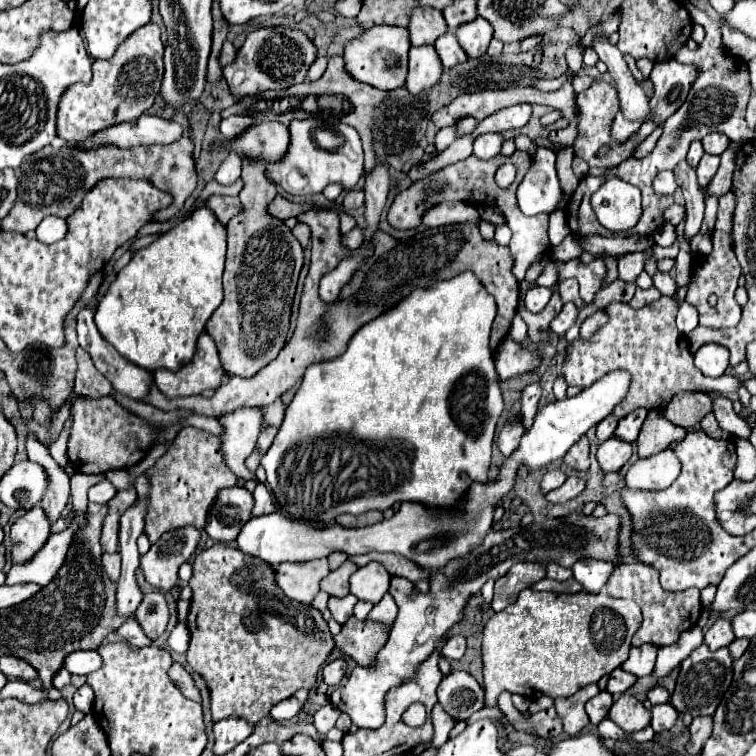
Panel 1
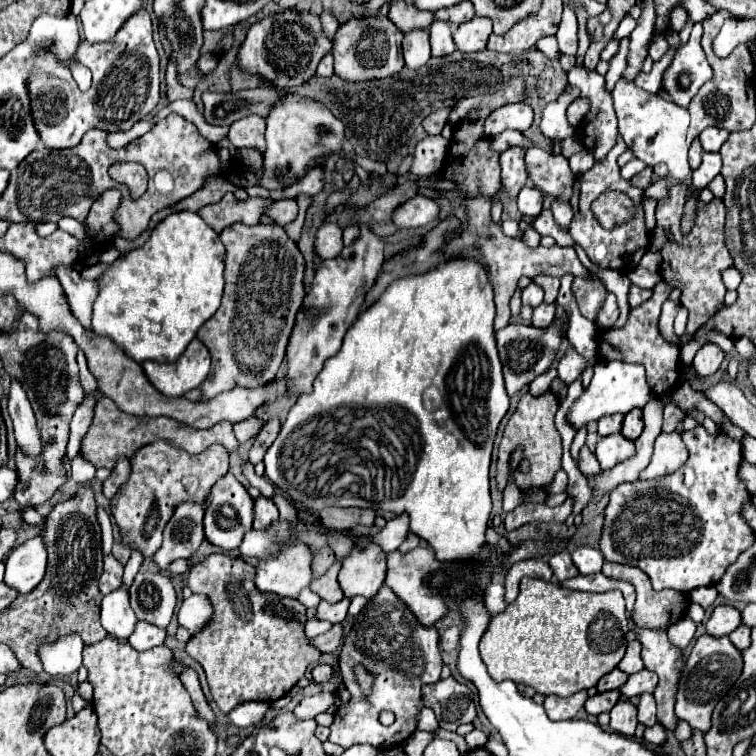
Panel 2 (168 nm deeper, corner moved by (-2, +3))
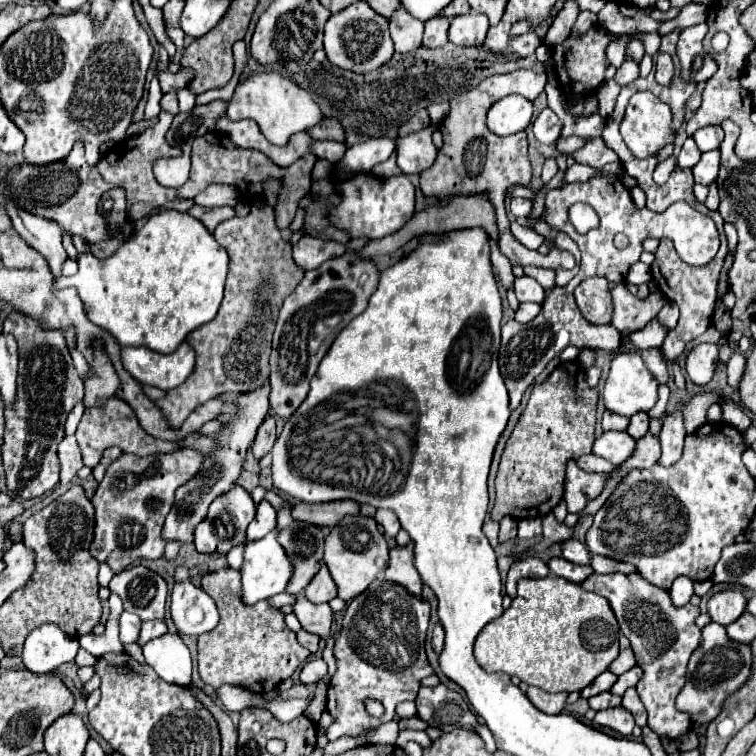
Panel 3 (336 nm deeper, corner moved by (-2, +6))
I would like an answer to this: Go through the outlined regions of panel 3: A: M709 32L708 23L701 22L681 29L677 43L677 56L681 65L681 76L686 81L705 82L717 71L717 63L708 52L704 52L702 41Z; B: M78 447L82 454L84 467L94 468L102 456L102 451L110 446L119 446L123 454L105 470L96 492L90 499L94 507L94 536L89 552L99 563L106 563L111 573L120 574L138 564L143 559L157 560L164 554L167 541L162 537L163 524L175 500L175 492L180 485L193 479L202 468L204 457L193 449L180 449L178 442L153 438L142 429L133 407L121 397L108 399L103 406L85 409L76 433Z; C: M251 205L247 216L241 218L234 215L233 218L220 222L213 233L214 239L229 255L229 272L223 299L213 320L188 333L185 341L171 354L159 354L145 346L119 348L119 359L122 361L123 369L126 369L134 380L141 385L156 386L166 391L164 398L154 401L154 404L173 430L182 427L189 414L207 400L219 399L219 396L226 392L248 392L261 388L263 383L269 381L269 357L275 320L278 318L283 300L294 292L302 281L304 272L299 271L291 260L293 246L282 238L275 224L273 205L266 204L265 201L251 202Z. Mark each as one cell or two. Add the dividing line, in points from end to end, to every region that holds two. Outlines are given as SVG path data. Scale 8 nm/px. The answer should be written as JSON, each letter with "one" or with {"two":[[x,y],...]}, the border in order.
{"A":"one","B":{"two":[[179,448],[169,452],[144,456],[128,452],[123,453]]},"C":{"two":[[184,341],[194,352],[193,369],[182,383],[166,391]]}}

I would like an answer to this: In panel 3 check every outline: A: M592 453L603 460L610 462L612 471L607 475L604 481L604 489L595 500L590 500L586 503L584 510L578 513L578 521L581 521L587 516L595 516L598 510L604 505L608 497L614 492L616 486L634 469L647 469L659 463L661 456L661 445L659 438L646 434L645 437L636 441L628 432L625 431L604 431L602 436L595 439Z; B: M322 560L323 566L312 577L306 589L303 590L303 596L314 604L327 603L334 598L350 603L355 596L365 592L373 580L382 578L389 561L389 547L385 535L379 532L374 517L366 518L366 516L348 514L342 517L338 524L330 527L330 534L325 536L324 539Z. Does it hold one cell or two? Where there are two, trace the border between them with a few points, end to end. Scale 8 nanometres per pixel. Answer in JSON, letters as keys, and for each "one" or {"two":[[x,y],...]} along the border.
{"A":{"two":[[637,441],[632,454],[612,468]]},"B":{"two":[[323,565],[327,567],[331,575],[337,597]]}}

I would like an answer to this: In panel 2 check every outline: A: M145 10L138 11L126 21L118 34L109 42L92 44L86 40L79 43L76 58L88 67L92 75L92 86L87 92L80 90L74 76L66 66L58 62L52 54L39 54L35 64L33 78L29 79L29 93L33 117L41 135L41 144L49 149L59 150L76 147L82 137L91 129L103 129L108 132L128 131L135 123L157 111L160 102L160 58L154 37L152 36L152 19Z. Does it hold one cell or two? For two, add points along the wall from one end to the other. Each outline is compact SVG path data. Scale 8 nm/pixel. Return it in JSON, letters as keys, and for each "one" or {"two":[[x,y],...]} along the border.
{"A":"one"}

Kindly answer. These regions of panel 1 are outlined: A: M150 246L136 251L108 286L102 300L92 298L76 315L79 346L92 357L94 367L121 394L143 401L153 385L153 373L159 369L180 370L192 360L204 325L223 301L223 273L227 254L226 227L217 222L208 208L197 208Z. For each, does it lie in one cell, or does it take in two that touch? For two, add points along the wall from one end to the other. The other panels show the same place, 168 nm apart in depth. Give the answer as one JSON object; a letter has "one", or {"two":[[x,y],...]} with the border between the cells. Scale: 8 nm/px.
{"A":{"two":[[99,300],[94,310],[94,322],[99,333],[123,357],[139,367],[153,372]]}}

